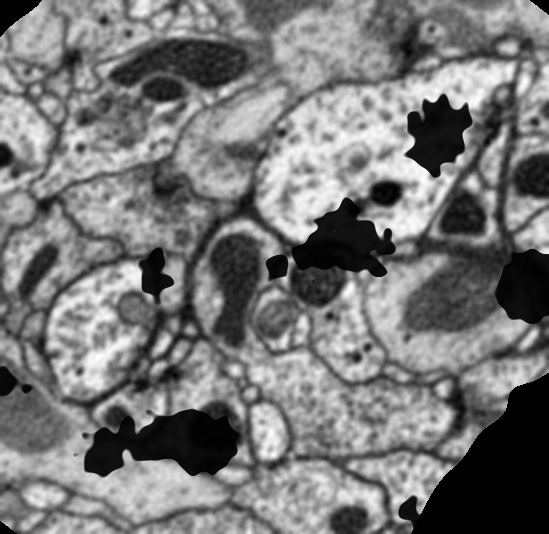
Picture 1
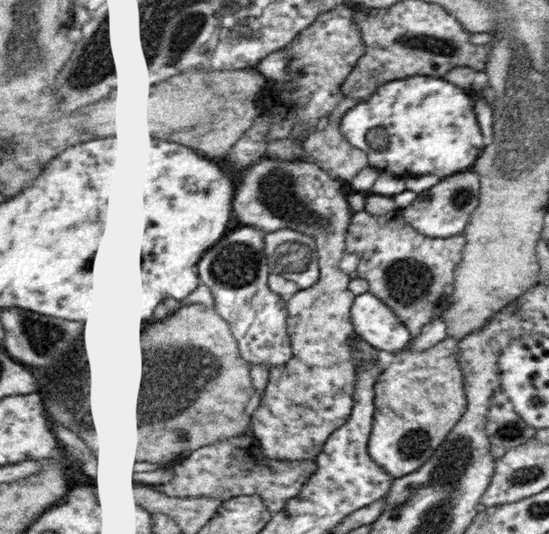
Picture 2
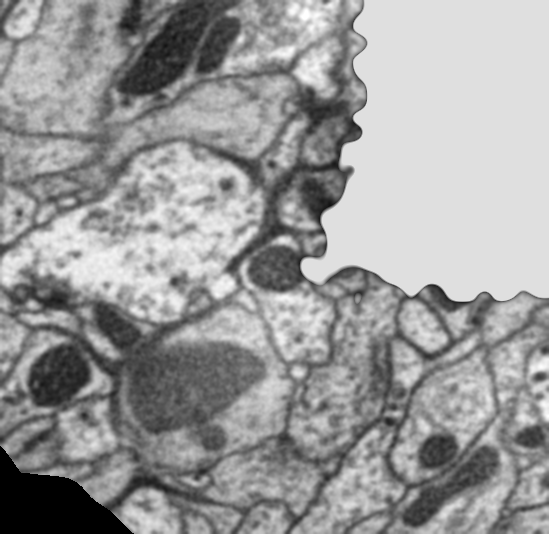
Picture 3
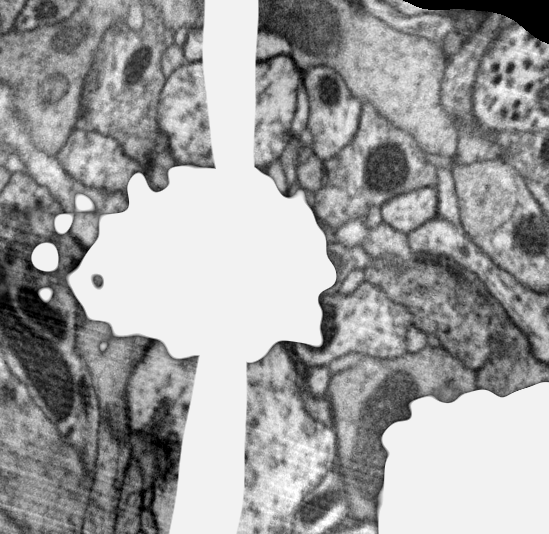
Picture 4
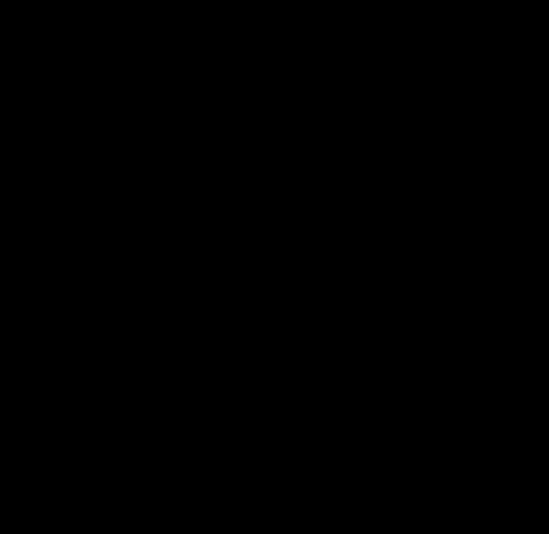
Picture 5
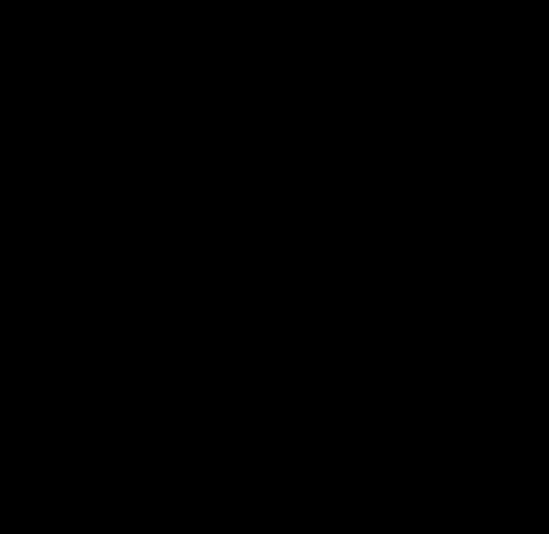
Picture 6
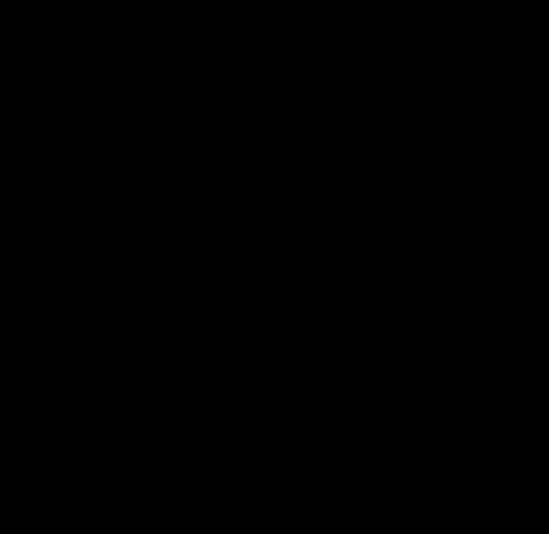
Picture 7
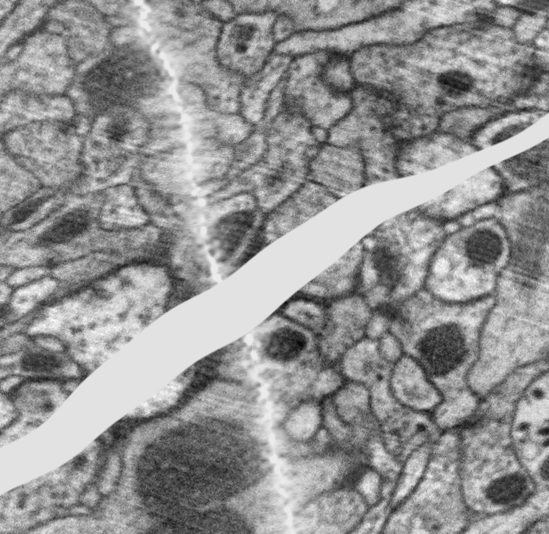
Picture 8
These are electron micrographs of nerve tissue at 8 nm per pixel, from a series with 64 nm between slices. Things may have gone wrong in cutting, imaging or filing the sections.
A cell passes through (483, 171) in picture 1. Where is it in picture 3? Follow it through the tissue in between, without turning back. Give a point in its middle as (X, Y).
(53, 318)

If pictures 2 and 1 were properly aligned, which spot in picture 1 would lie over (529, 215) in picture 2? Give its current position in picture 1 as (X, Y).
(88, 481)

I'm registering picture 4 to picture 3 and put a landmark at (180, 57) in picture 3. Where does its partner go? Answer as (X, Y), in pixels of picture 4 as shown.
(45, 350)

